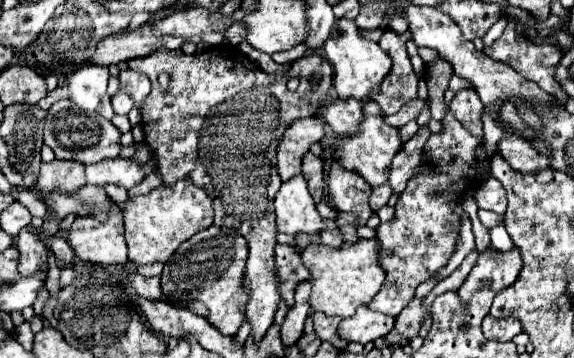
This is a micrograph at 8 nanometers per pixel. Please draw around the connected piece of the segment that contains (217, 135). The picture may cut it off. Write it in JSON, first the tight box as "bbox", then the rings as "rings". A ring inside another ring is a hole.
{"bbox":[126,46,332,342],"rings":[[[214,46],[204,52],[196,52],[192,56],[178,50],[160,48],[144,58],[132,58],[126,62],[128,68],[144,72],[152,82],[152,92],[144,100],[142,110],[142,130],[146,136],[146,144],[150,146],[154,158],[158,160],[156,170],[162,174],[162,182],[170,186],[170,182],[192,180],[196,186],[202,186],[212,198],[214,206],[214,224],[238,228],[238,232],[248,242],[248,262],[244,272],[244,292],[248,302],[244,306],[244,318],[252,326],[254,342],[260,342],[266,330],[274,322],[274,314],[280,302],[280,294],[276,290],[276,274],[274,274],[274,246],[276,246],[276,216],[272,210],[272,202],[276,190],[280,188],[280,176],[276,170],[276,146],[284,134],[284,130],[302,116],[314,116],[320,108],[320,102],[328,96],[332,86],[332,68],[328,62],[310,54],[292,64],[292,70],[284,78],[268,78],[258,64],[244,56],[238,48],[230,46]],[[166,72],[170,76],[170,86],[166,92],[158,86],[158,74]],[[310,74],[320,74],[320,84],[310,84]]]}

